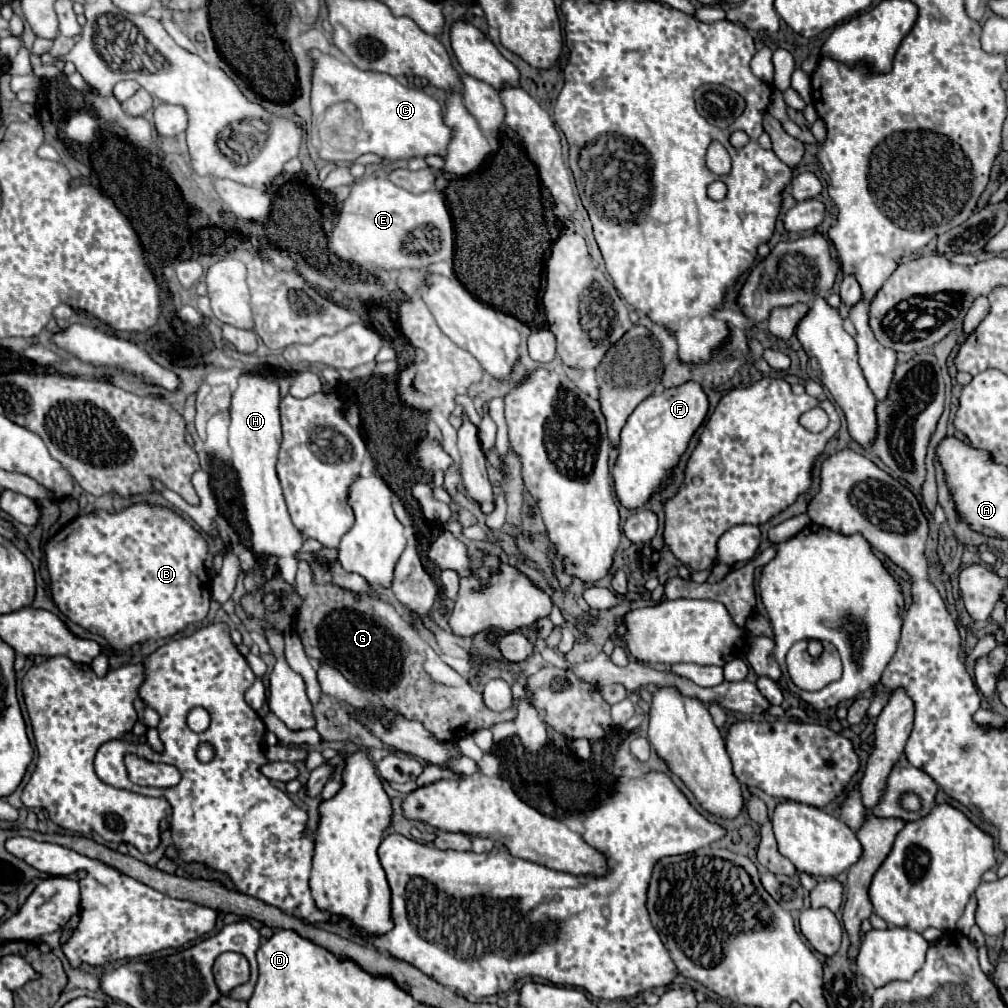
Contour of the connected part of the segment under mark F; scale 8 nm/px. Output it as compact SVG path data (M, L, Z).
M687 381L679 387L673 389L663 389L663 393L659 395L651 395L647 397L627 419L625 427L621 429L621 439L619 439L619 447L617 447L617 459L613 465L613 481L615 481L615 493L619 497L619 503L629 509L641 509L645 507L645 503L651 499L653 493L659 493L661 489L665 489L669 483L673 483L673 469L677 467L681 455L685 453L693 433L697 431L697 427L705 421L707 415L707 395L703 393L703 389L699 387L699 383L695 381Z

